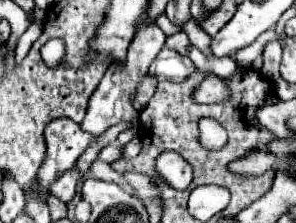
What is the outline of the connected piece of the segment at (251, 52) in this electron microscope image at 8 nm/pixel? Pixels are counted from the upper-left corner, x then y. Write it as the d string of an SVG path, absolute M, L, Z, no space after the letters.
M275 30L263 32L251 45L238 50L234 55L234 59L245 66L251 66L252 62L258 57L258 53L263 51L264 45L275 40L275 38L277 38Z

